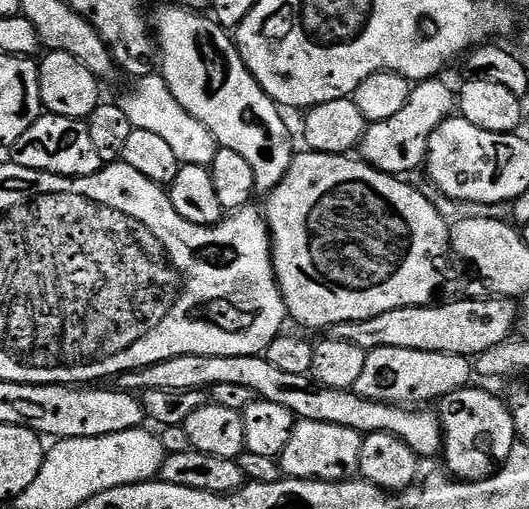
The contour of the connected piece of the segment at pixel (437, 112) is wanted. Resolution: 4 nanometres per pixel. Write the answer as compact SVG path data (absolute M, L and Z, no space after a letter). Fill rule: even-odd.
M442 78L420 80L411 87L410 101L392 118L384 118L384 122L376 122L367 127L362 135L360 145L361 159L376 170L388 173L389 176L405 177L405 172L414 172L426 163L428 138L432 130L440 126L455 111L456 92L442 81Z

